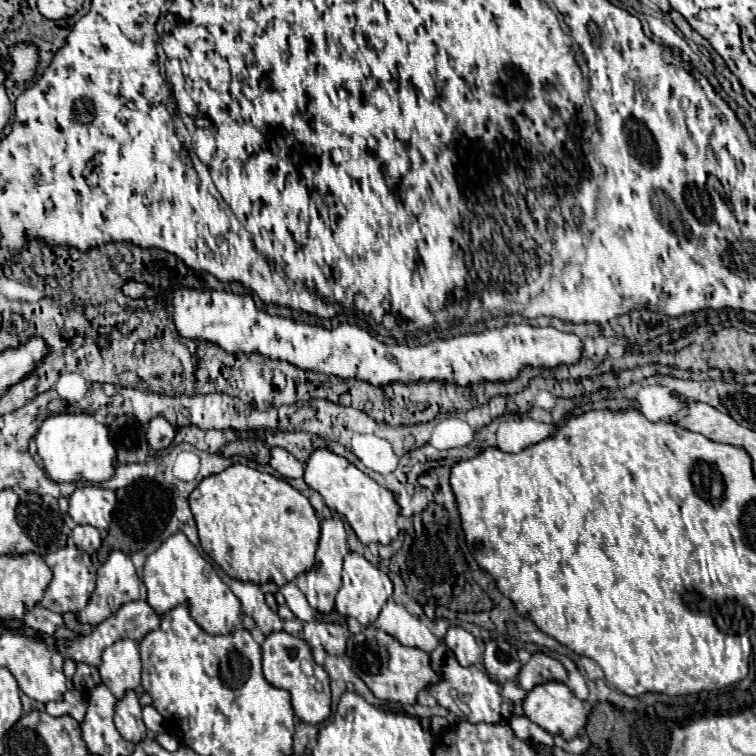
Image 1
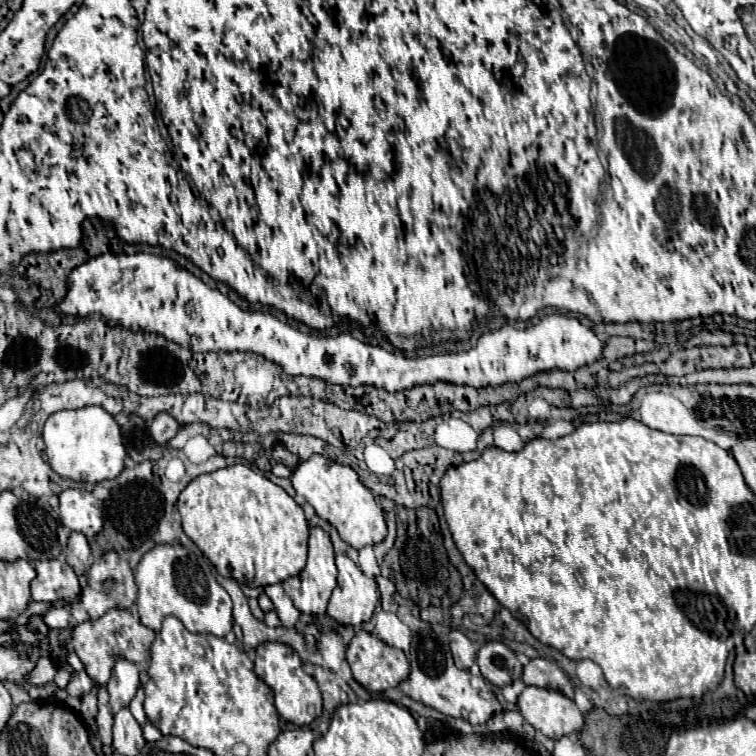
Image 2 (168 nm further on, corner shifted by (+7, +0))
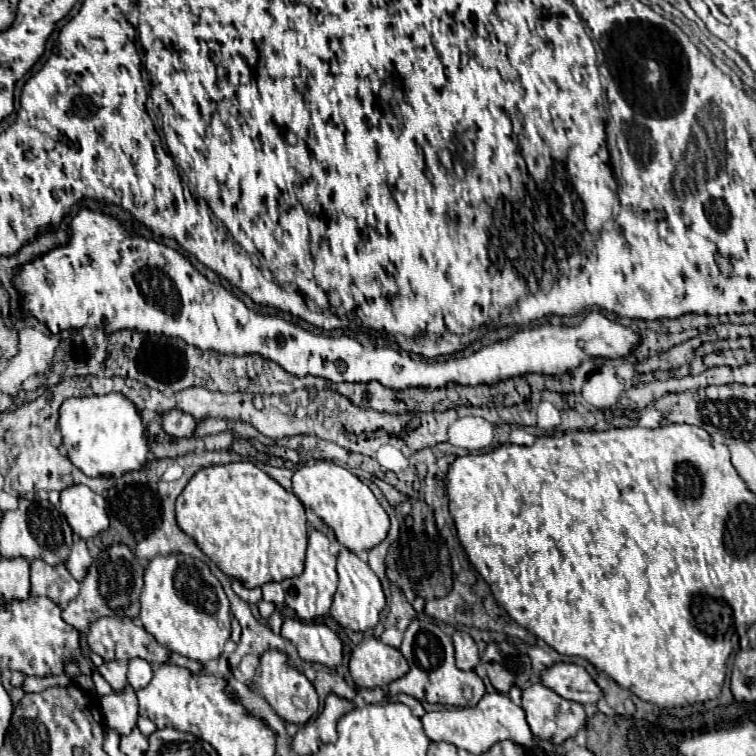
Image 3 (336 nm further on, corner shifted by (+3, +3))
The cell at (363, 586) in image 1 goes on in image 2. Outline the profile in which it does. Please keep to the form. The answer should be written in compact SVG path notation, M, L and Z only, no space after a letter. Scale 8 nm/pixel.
M337 554L337 588L331 594L327 614L345 626L361 626L373 616L379 602L375 578L365 576L359 566L347 556Z

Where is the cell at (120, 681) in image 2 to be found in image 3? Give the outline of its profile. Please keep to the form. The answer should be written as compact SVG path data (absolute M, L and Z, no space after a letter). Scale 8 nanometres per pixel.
M127 687L123 693L111 693L101 697L101 713L109 725L119 735L129 735L137 723L137 697L133 687Z

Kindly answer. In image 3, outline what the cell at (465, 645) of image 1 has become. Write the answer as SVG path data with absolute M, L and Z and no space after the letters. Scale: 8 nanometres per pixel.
M457 631L453 635L453 645L455 645L457 667L463 669L463 671L475 669L475 665L480 662L480 656L476 642L471 639L471 635L463 633L463 631Z

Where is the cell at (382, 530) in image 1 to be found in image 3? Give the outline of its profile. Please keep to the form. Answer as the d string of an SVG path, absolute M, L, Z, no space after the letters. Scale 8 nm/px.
M317 461L299 467L293 475L293 493L305 507L311 507L323 523L333 529L337 541L353 553L369 551L387 537L389 517L377 497L357 475L333 461Z

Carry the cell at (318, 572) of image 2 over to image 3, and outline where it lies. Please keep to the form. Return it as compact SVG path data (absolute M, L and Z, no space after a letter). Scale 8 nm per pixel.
M321 531L309 533L305 571L299 577L281 581L281 587L285 591L287 607L291 607L299 619L311 621L311 619L317 619L317 617L323 617L329 613L333 595L337 591L337 571L335 571L335 557L329 553L329 539L325 533L321 533Z

